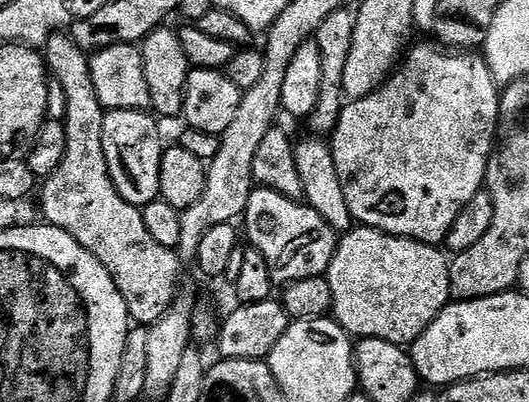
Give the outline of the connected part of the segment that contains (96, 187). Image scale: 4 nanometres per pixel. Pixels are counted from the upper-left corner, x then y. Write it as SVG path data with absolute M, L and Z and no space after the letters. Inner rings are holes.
M55 33L47 40L43 48L43 58L48 74L51 79L60 84L63 91L63 97L66 98L66 115L63 120L65 124L65 133L67 135L67 147L63 149L63 161L59 161L59 169L55 169L55 173L51 173L39 187L39 195L41 191L41 211L45 214L44 222L51 227L63 229L71 237L75 237L75 241L79 241L79 245L83 245L83 249L87 249L87 253L91 253L91 257L95 257L99 261L99 265L103 265L103 269L107 269L107 273L111 273L111 281L115 281L115 285L119 289L119 293L123 297L123 301L129 310L130 320L137 325L148 325L154 323L163 315L168 307L172 307L178 298L177 286L181 283L181 266L183 260L176 250L167 245L159 245L159 241L155 241L151 237L151 233L147 233L147 225L143 225L143 217L141 216L141 208L131 205L127 201L123 201L123 197L119 197L119 193L115 189L115 185L109 176L107 169L107 157L103 157L103 121L107 114L106 108L102 107L99 97L95 97L95 85L91 85L91 69L89 68L89 55L82 50L81 47L75 45L72 34Z

